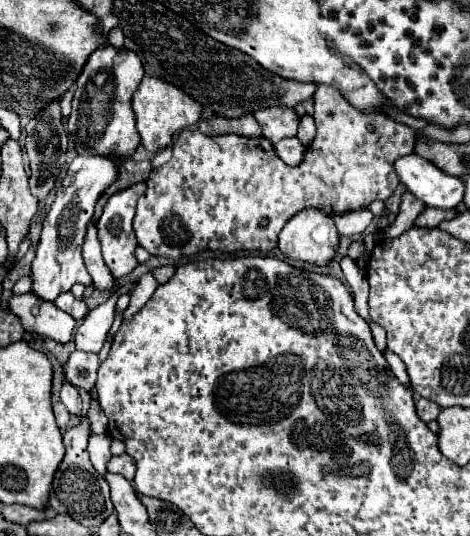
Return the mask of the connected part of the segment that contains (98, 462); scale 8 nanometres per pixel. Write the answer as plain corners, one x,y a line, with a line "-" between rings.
107,433
91,435
91,437
89,437
89,455
91,455
91,463
93,463
93,467
97,469
99,475
105,475
105,473
107,473
107,461
111,459
109,443
111,443
111,437
109,437

